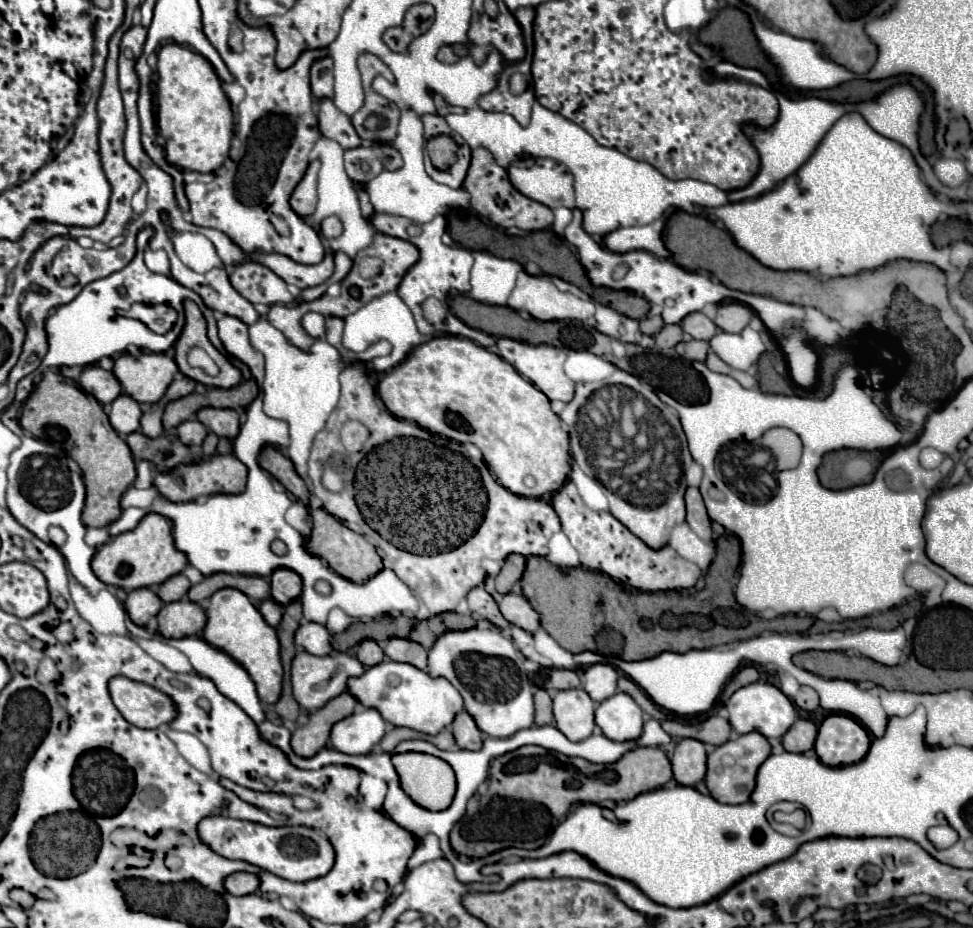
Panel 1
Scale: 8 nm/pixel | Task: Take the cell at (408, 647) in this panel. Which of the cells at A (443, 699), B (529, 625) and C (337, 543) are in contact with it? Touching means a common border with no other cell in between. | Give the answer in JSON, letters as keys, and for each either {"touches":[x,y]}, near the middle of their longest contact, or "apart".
{"A":{"touches":[405,662]},"B":"apart","C":"apart"}

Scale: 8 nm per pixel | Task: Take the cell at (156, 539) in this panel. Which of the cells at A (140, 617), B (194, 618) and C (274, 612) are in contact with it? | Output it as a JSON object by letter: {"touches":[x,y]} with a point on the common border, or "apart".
{"A":{"touches":[140,588]},"B":"apart","C":"apart"}

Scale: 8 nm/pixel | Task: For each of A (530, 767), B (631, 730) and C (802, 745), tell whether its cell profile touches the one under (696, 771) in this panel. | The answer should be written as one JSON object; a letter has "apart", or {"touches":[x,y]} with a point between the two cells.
{"A":{"touches":[671,767]},"B":"apart","C":"apart"}

